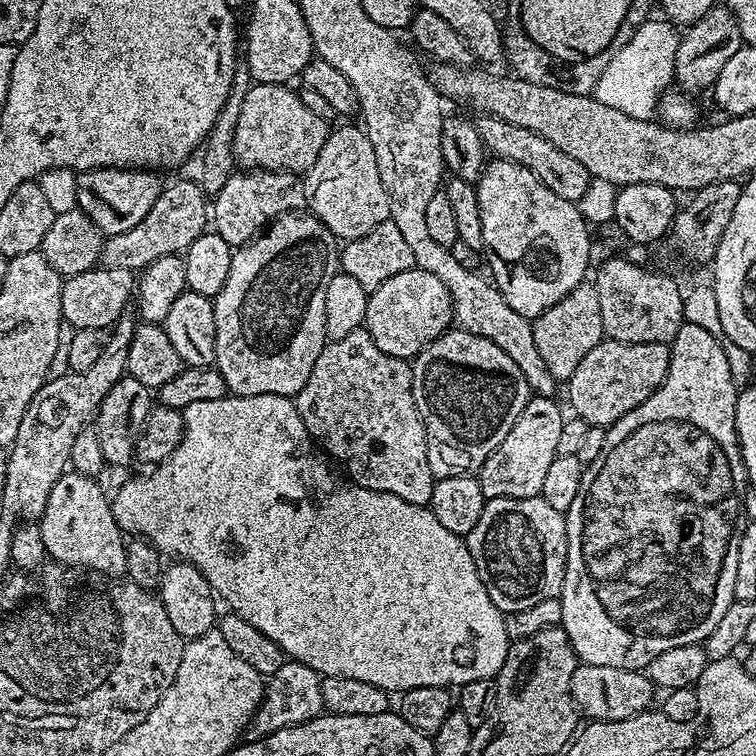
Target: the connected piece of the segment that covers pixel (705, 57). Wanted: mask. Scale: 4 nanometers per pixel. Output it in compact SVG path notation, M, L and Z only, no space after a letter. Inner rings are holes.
M713 6L702 18L687 25L674 58L674 84L685 94L707 93L718 78L722 66L742 47L738 22L726 6ZM688 32L688 33L687 33Z

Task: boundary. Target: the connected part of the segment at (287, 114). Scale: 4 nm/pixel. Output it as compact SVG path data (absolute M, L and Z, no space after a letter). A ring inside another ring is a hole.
M253 83L242 102L238 117L237 129L234 132L233 154L235 163L241 169L266 168L269 172L307 173L310 166L318 158L322 146L326 142L330 131L329 121L318 118L314 110L306 107L302 102L300 92L291 92L288 84L257 84Z

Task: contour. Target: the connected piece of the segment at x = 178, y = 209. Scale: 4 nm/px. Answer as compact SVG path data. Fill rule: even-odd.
M195 179L176 180L172 185L161 187L158 202L150 206L150 214L134 226L134 230L126 230L122 234L114 234L104 241L104 249L100 255L100 264L106 268L120 268L124 272L135 273L137 270L149 268L158 258L179 256L188 251L188 247L206 231L210 224L210 200Z

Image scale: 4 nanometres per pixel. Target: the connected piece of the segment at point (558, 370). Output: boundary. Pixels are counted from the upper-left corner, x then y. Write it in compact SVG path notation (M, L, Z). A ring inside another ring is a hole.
M595 283L579 284L562 302L550 306L540 316L532 321L534 343L538 346L538 354L542 354L542 362L550 370L550 374L557 382L566 382L574 369L582 363L582 358L594 350L600 341L605 339L604 322L606 306L600 301L601 289Z

